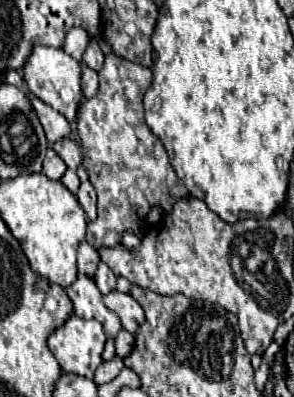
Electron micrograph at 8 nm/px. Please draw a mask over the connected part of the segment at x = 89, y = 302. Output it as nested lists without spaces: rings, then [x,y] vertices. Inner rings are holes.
[[[79,272],[77,280],[65,290],[67,290],[67,294],[73,302],[75,316],[99,320],[105,328],[105,334],[111,336],[111,338],[115,338],[123,330],[119,316],[103,304],[103,294],[99,292],[99,288],[95,286],[95,282],[89,276]]]

